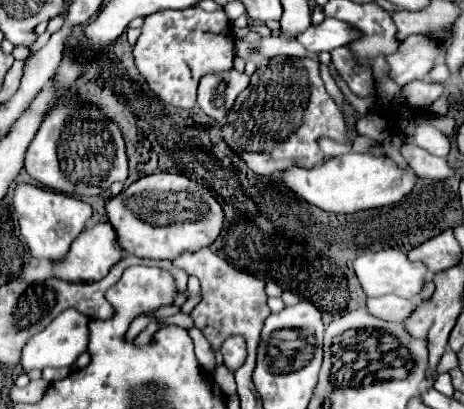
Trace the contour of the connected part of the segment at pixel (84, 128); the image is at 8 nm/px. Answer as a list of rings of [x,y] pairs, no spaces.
[[[60,102],[40,124],[24,160],[26,172],[42,186],[68,196],[98,196],[112,182],[128,178],[128,158],[120,128],[96,106]]]

